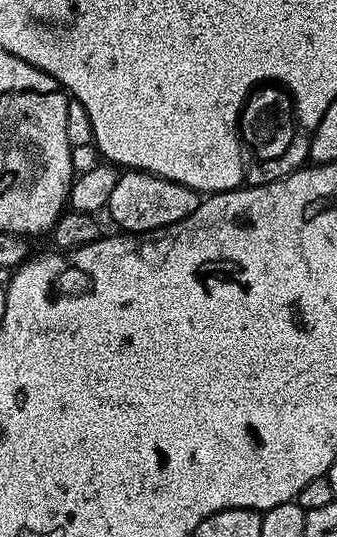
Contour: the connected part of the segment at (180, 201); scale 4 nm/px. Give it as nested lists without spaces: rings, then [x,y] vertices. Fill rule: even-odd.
[[[126,170],[119,175],[105,211],[110,212],[111,218],[122,227],[119,229],[123,233],[137,234],[155,232],[157,228],[172,226],[193,214],[199,203],[199,193],[192,191],[188,186],[153,176],[150,172]]]

